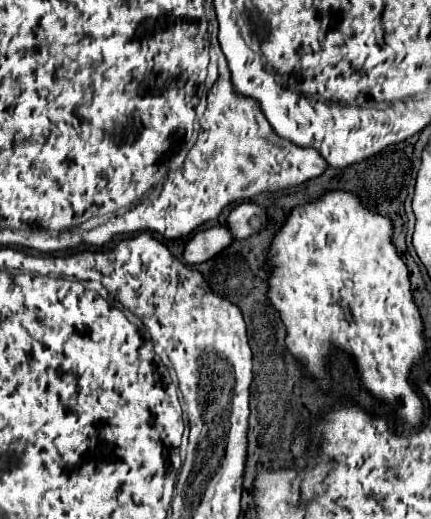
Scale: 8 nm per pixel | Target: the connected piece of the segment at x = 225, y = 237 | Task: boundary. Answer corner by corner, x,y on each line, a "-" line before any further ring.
214,226
206,230
198,230
184,246
184,262
186,264
202,264
216,256
222,248
232,242
232,236
226,226

